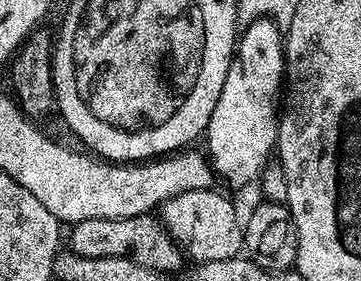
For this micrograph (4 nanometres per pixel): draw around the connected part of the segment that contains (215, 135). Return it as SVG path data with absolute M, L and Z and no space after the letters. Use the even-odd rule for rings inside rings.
M258 21L246 26L240 32L233 60L227 69L227 81L223 81L223 93L219 93L219 101L215 101L215 109L203 136L204 142L209 142L207 158L214 172L220 178L222 175L233 187L256 184L261 178L262 169L274 154L279 122L279 96L283 91L284 73L285 45L282 32L269 21Z

